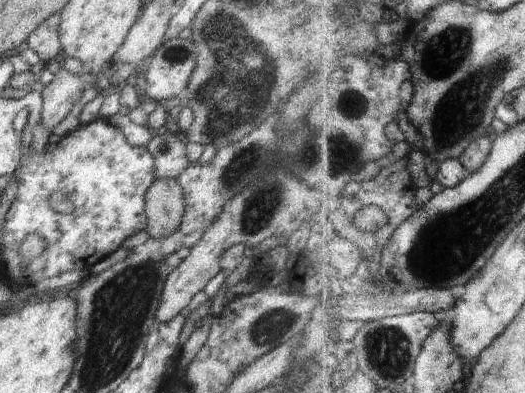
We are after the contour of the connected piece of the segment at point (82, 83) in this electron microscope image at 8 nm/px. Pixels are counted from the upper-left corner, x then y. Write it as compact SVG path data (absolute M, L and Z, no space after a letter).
M61 67L49 85L45 86L42 95L42 112L40 124L52 132L67 117L73 105L81 99L83 91L97 84L96 73L81 72L71 74Z

